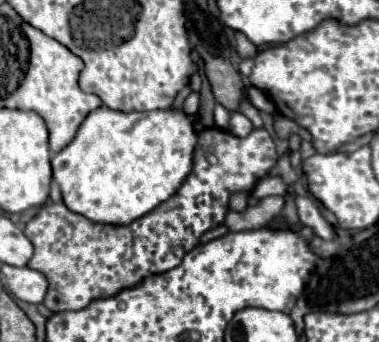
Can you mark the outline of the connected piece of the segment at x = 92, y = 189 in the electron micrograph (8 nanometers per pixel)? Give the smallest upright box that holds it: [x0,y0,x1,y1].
[50,107,196,225]

